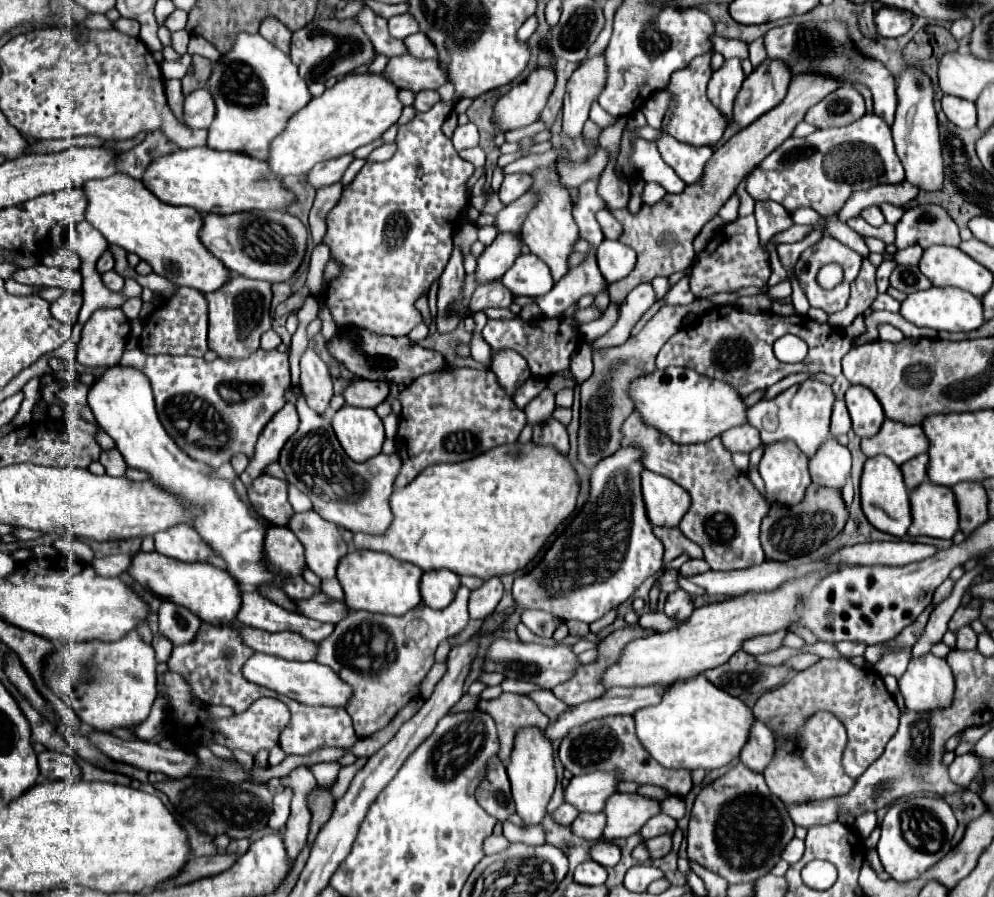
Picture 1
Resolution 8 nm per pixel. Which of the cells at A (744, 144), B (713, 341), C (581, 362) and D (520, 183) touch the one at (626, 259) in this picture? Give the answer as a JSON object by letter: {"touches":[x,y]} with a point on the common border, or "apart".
{"A":{"touches":[633,265]},"B":"apart","C":"apart","D":"apart"}

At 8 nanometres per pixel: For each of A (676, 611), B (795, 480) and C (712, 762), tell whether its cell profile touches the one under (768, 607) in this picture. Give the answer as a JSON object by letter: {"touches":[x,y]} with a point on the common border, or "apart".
{"A":{"touches":[688,616]},"B":"apart","C":{"touches":[683,678]}}

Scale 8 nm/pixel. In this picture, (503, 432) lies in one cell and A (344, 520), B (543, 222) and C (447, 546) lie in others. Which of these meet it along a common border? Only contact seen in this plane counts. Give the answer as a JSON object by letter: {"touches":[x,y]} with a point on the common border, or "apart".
{"A":{"touches":[399,469]},"B":"apart","C":{"touches":[454,462]}}

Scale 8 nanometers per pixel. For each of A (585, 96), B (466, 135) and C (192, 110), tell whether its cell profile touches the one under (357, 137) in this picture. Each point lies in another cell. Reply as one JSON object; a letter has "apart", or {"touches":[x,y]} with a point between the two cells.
{"A":"apart","B":"apart","C":"apart"}

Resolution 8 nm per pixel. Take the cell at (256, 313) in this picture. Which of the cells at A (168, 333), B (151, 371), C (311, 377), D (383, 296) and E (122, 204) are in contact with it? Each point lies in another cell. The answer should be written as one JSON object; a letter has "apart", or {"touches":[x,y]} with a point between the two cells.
{"A":{"touches":[207,320]},"B":{"touches":[239,357]},"C":"apart","D":"apart","E":{"touches":[220,286]}}

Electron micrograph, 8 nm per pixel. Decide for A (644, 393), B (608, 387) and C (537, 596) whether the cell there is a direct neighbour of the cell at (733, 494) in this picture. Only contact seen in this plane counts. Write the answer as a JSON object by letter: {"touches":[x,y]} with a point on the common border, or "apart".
{"A":{"touches":[670,438]},"B":{"touches":[620,428]},"C":{"touches":[638,454]}}

